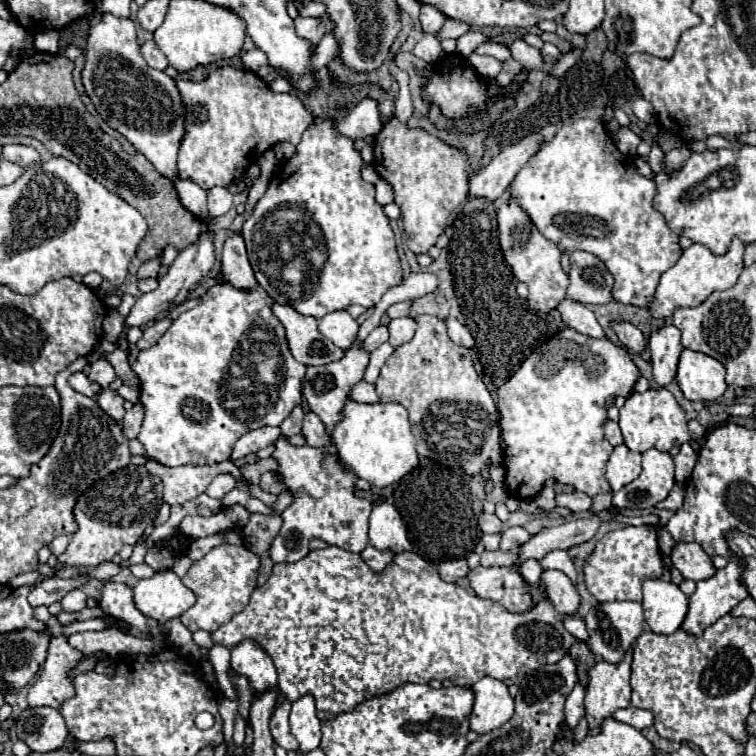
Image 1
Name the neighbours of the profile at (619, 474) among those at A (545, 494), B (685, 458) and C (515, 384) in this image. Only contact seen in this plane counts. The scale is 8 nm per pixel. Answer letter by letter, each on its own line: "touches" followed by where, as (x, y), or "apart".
A: apart
B: apart
C: touches (606, 469)

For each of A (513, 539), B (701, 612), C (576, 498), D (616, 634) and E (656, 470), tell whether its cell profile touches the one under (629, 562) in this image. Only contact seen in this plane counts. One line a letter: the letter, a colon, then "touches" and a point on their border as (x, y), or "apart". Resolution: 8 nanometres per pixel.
A: apart
B: apart
C: apart
D: touches (620, 600)
E: apart

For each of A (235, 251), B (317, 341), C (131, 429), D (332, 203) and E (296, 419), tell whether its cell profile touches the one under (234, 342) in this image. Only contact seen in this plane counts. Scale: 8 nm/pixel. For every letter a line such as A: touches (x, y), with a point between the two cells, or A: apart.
A: touches (238, 288)
B: touches (285, 336)
C: touches (143, 418)
D: touches (266, 293)
E: touches (289, 412)

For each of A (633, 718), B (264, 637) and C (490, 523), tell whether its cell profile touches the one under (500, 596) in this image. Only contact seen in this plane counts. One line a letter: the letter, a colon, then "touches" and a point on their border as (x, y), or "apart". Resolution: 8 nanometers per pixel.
A: apart
B: touches (499, 603)
C: apart

